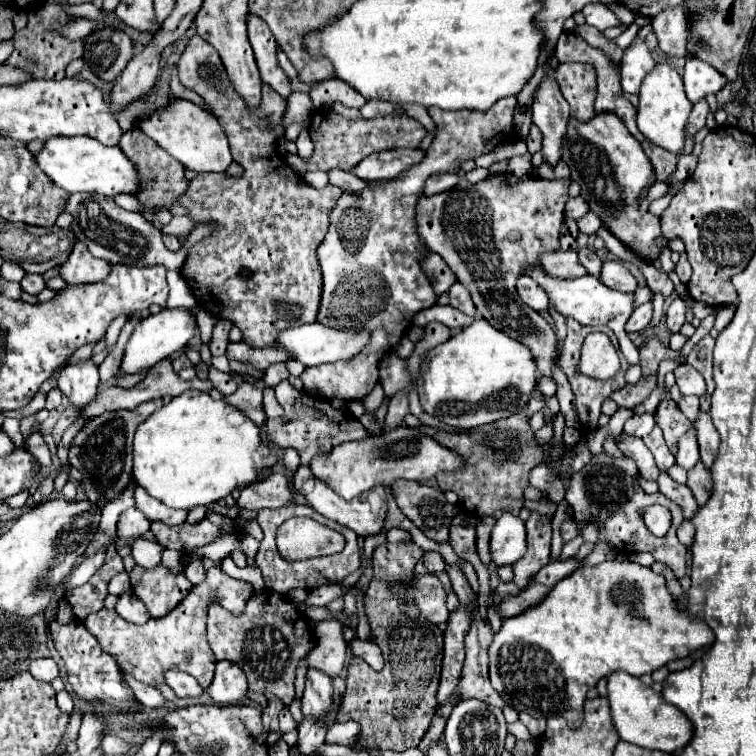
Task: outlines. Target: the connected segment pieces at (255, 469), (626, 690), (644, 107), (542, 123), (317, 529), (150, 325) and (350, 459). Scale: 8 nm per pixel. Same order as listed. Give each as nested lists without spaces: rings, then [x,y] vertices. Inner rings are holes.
[[[188,390],[172,398],[172,402],[154,412],[148,422],[142,422],[134,436],[134,480],[146,488],[148,494],[172,508],[214,504],[236,488],[254,486],[262,480],[262,472],[272,470],[276,464],[280,464],[280,450],[262,440],[260,428],[242,410],[224,400],[214,400],[200,390]]]
[[[620,670],[608,678],[608,700],[610,700],[616,730],[620,738],[630,744],[674,754],[680,752],[692,738],[692,722],[684,716],[684,712],[664,702],[660,694],[656,694],[650,686],[630,676],[628,672]]]
[[[658,64],[642,82],[640,88],[640,104],[638,104],[638,130],[656,146],[680,154],[684,150],[686,140],[686,124],[692,110],[692,102],[688,102],[684,94],[682,76],[670,68],[668,64]]]
[[[548,74],[532,104],[532,120],[540,128],[544,136],[542,156],[548,166],[556,166],[562,160],[562,140],[566,136],[568,120],[570,120],[570,106],[560,94],[558,82],[552,74]]]
[[[292,518],[280,526],[276,544],[286,560],[306,560],[340,552],[344,548],[344,538],[310,518]]]
[[[188,308],[160,310],[158,314],[148,314],[146,318],[142,318],[140,324],[136,324],[136,328],[124,348],[124,356],[120,360],[118,374],[136,374],[144,368],[152,368],[156,362],[182,350],[188,344],[188,340],[192,338],[194,330],[196,330],[196,320],[192,318]]]
[[[398,426],[378,436],[338,444],[330,452],[318,454],[318,458],[310,462],[310,470],[314,478],[326,482],[336,494],[346,500],[352,500],[362,492],[372,490],[374,486],[392,486],[400,478],[426,482],[438,472],[460,468],[460,464],[462,460],[456,452],[440,446],[434,438],[422,434],[418,428]]]

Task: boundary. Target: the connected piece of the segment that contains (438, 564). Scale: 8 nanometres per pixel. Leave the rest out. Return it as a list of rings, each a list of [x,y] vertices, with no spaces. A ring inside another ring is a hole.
[[[426,552],[424,554],[424,558],[422,558],[422,562],[424,562],[424,566],[428,568],[428,572],[432,572],[432,574],[438,574],[438,572],[442,572],[444,570],[444,558],[442,558],[442,554],[440,552]]]

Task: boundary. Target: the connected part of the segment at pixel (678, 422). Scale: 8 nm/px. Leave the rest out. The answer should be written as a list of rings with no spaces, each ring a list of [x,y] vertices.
[[[664,400],[658,406],[656,420],[658,420],[658,424],[664,432],[664,438],[666,438],[666,444],[670,448],[670,452],[676,454],[676,442],[690,428],[690,420],[684,418],[684,414],[680,412],[680,408],[674,400]]]

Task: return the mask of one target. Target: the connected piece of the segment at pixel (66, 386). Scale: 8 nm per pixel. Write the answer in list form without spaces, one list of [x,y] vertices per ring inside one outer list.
[[[92,358],[68,364],[58,378],[58,388],[72,404],[78,406],[78,410],[82,410],[96,396],[98,384],[98,364]]]

